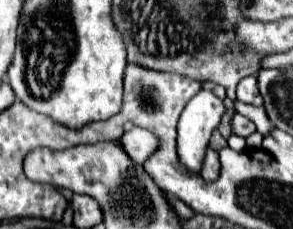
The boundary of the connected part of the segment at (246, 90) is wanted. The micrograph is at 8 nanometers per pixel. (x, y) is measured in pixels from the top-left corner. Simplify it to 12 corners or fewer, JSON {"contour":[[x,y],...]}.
{"contour":[[244,77],[238,83],[242,103],[262,107],[256,91],[256,77]]}

